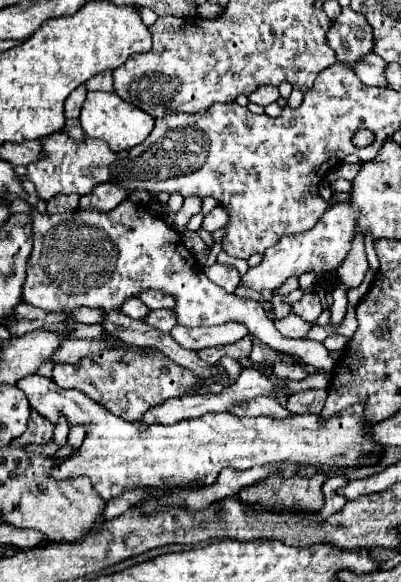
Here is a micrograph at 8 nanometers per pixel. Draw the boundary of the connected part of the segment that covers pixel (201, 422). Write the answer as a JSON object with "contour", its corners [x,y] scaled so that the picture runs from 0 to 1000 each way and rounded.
{"contour":[[[67,644],[42,655],[42,665],[62,675],[72,696],[132,727],[142,727],[152,706],[172,730],[207,730],[217,737],[217,751],[192,782],[162,789],[132,806],[132,820],[172,823],[217,816],[232,840],[257,857],[277,857],[307,847],[307,840],[337,837],[406,837],[491,823],[526,833],[561,802],[621,806],[696,792],[726,792],[736,799],[900,802],[940,799],[960,782],[960,768],[935,765],[920,751],[925,730],[910,720],[910,696],[880,696],[815,723],[796,723],[796,713],[721,713],[711,720],[686,720],[511,710],[491,720],[446,723],[436,730],[377,730],[362,741],[347,741],[347,727],[282,716],[257,696],[217,686],[217,679],[152,668],[117,648]]]}

